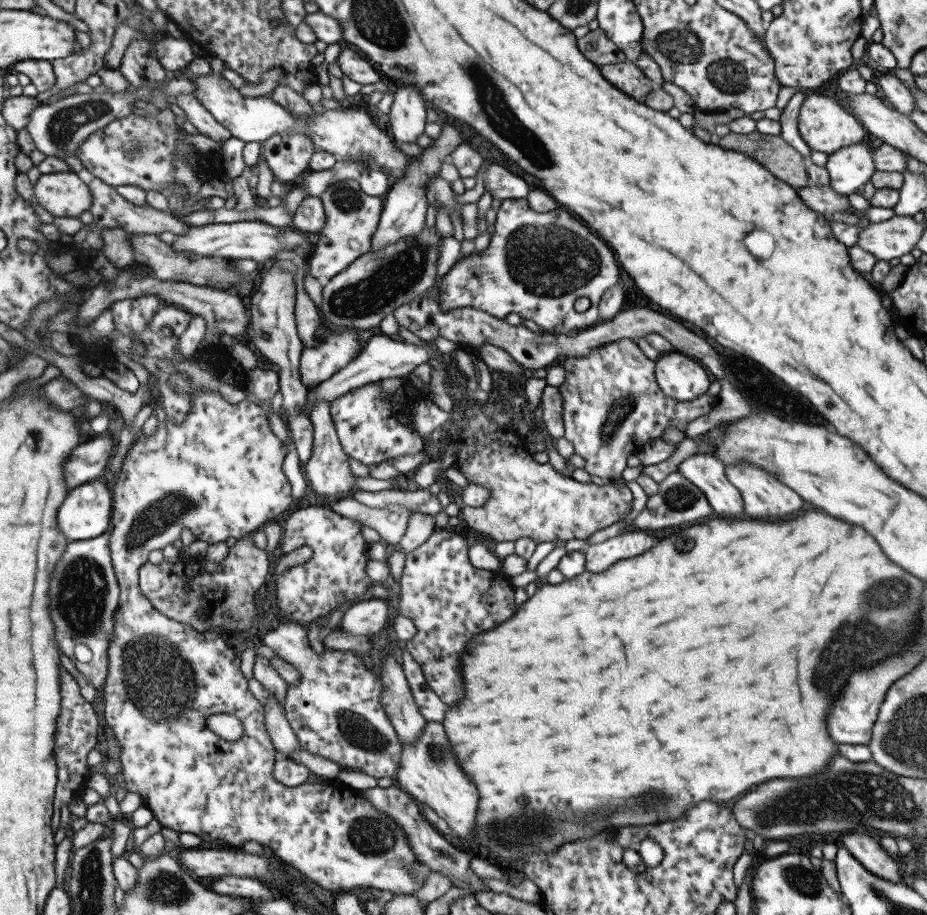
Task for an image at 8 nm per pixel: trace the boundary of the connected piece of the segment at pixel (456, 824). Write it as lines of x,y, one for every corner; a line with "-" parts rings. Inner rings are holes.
427,722
422,734
413,743
403,746
394,783
418,803
427,804
440,818
446,820
453,835
475,842
474,816
478,808
478,790
454,760
442,724

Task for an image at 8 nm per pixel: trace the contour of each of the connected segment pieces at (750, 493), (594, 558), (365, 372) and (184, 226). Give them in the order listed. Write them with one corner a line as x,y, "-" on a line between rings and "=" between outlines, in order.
739,460
733,464
726,464
725,473
728,480
741,492
746,514
754,518
786,518
790,514
800,512
804,506
804,500
794,490
759,466
=
628,529
603,542
584,548
586,572
604,572
614,562
644,554
654,546
651,534
640,529
=
381,333
374,334
354,360
343,366
339,371
336,371
328,380
321,382
317,389
308,392
303,410
309,416
317,400
330,403
343,394
354,391
361,386
366,386
366,384
376,383
385,378
406,377
417,366
428,362
429,358
441,360
442,353
430,343
428,343
428,347
407,344
401,339
388,337
=
94,178
88,184
92,193
92,206
90,213
94,217
94,222
90,225
85,225
75,236
76,246
83,249
94,249
99,245
99,233
103,228
122,228
122,230
130,234
157,234
174,233
176,236
184,234
190,227
190,223
184,223
182,219
172,217
166,211
156,210
148,204
142,206
132,205
123,196
116,192
115,187
102,182
99,178

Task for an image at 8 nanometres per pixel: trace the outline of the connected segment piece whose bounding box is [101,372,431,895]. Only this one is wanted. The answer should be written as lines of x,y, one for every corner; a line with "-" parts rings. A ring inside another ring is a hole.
175,372
169,376
169,385
177,394
184,394
189,398
190,409
188,416
180,423
165,419
159,422
156,433
146,437
142,432
138,434
134,443
128,450
121,466
121,472
111,483
113,491
113,509
111,514
110,528
110,558
114,568
114,573
120,588
120,596
116,614
114,616
114,630
107,648
108,651
108,672
105,684
101,690
101,697
104,699
103,716
108,727
112,728
118,744
120,744
120,766
124,775
124,782
128,792
139,794
143,798
143,804
153,812
153,818
163,827
172,829
179,834
192,833
200,837
201,840
212,842
212,840
224,840
232,848
244,847
246,840
254,840
263,846
268,846
273,850
274,856
284,865
291,869
296,875
308,878
322,888
332,892
348,891
356,887
376,888
376,890
390,890
395,895
408,895
417,891
431,873
429,866
417,861
404,831
400,829
400,824
388,816
385,812
378,812
373,804
363,797
360,790
350,789
335,782
314,780
304,783
300,788
289,788
280,784
272,774
274,763
278,759
278,754
274,743
271,741
266,723
265,712
260,701
256,700
252,692
248,689
247,679
240,671
240,658
234,648
228,646
223,633
217,630
204,631
202,633
192,629
192,626
176,622
163,616
150,600
142,594
140,590
140,568
148,562
149,554
154,550
163,550
167,544
173,544
180,538
184,527
190,528
196,537
195,540
204,540
208,544
225,542
227,538
242,538
245,534
254,533
260,526
274,520
278,514
282,514
290,504
293,496
290,481
283,473
284,455
288,453
285,443
283,443
269,427
269,420
261,403
246,398
242,402
230,404
215,390
208,390
206,386
193,386
191,377
182,372
-
212,714
231,714
243,724
243,735
235,741
224,740
207,727
207,718

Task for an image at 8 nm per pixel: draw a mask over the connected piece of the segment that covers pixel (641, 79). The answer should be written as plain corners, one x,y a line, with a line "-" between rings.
620,62
599,65
600,73
617,90
628,94
628,97
642,102
655,85
640,71
635,63

